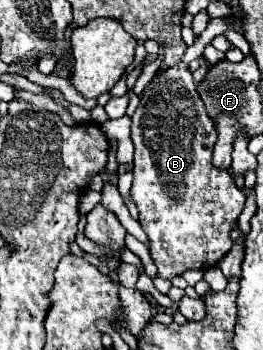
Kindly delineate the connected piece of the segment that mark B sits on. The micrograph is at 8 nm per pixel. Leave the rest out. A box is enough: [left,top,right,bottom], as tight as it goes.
[130,62,246,280]

